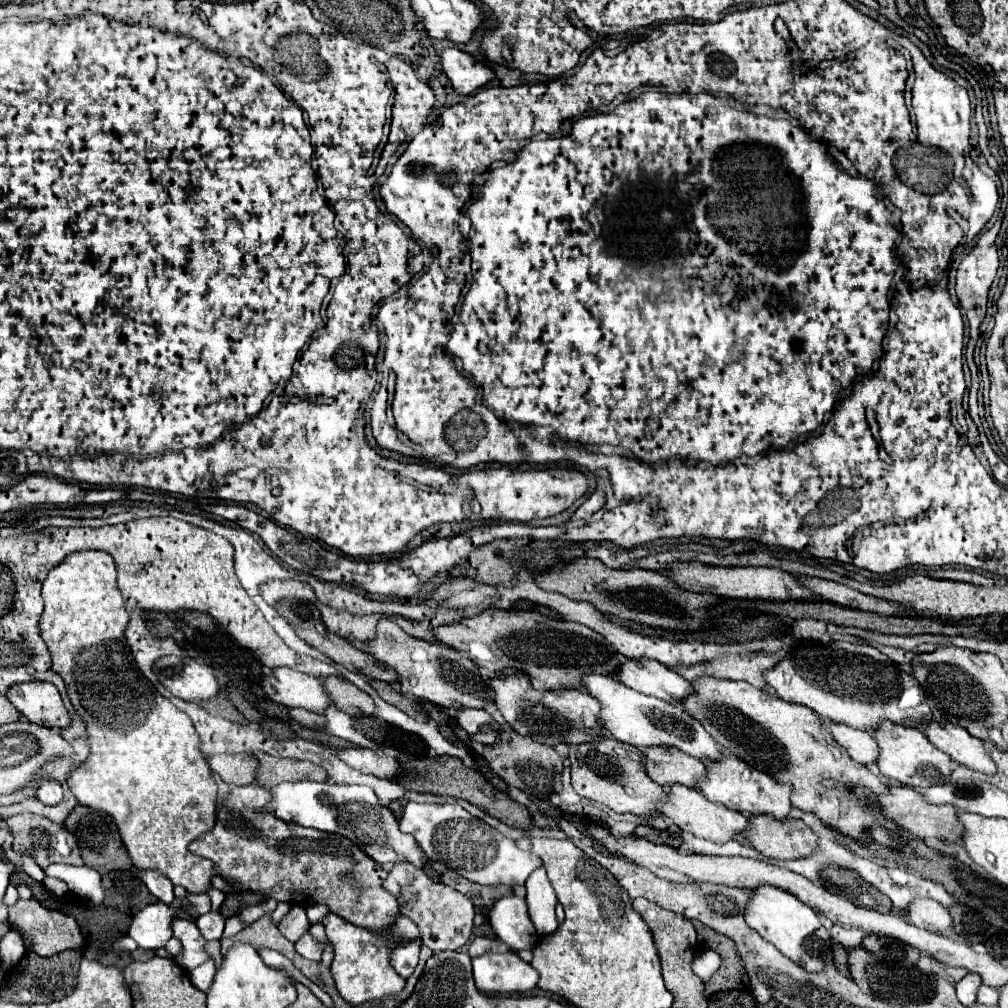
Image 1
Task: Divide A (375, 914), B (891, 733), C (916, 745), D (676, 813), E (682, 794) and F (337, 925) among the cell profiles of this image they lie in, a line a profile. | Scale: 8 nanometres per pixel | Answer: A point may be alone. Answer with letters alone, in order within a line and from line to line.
A
B C
D E
F

